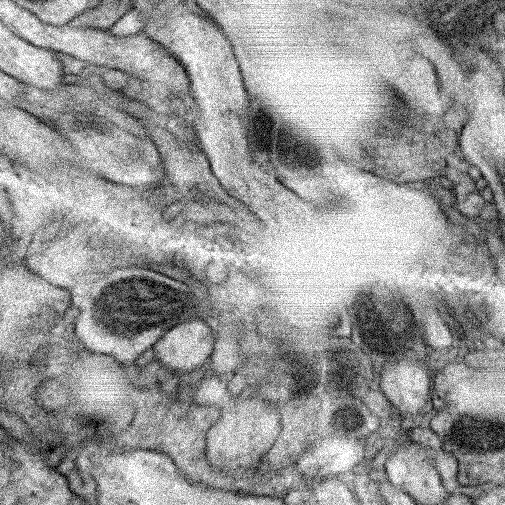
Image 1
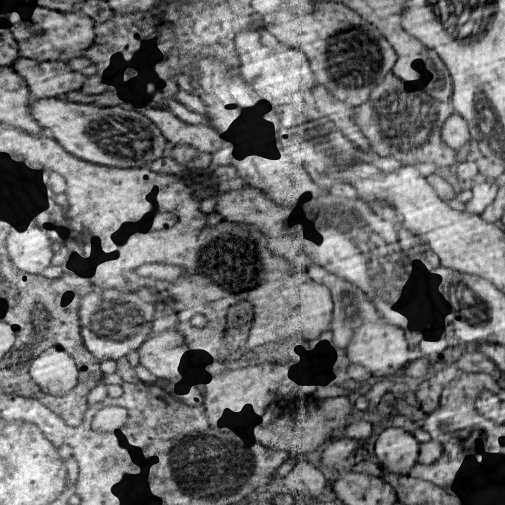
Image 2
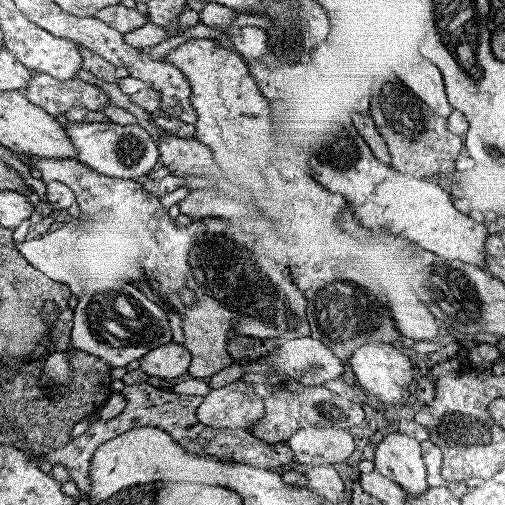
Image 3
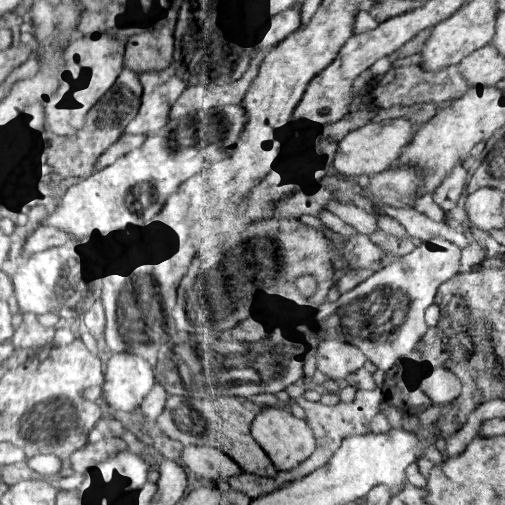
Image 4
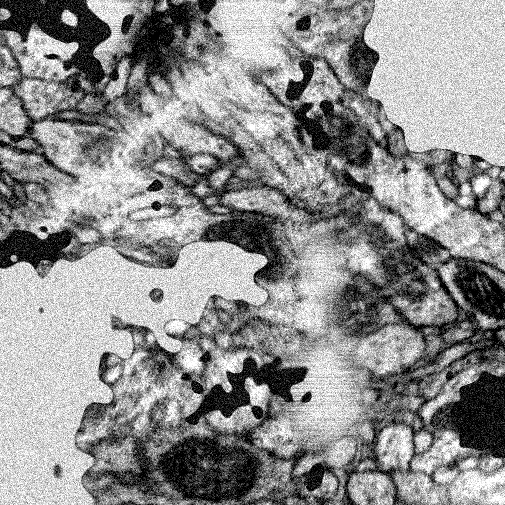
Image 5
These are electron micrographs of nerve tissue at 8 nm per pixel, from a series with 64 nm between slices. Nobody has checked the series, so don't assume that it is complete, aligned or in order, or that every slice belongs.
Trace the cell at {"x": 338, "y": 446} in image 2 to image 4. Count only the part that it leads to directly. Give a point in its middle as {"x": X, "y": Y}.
{"x": 204, "y": 462}

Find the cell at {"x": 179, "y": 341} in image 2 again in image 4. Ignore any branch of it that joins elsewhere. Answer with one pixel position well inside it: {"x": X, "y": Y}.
{"x": 333, "y": 360}

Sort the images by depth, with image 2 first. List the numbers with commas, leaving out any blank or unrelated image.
2, 5, 3, 1, 4

